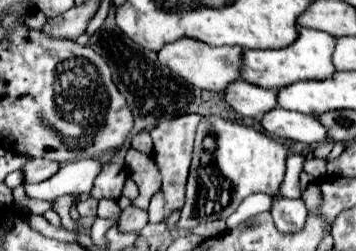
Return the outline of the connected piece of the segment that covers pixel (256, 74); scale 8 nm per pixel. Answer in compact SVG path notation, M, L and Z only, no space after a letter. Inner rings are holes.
M299 29L299 39L283 49L267 49L267 51L251 51L245 49L245 67L243 79L251 81L265 89L281 89L293 85L297 81L323 81L329 79L337 69L331 63L331 55L335 51L335 37L317 29Z

